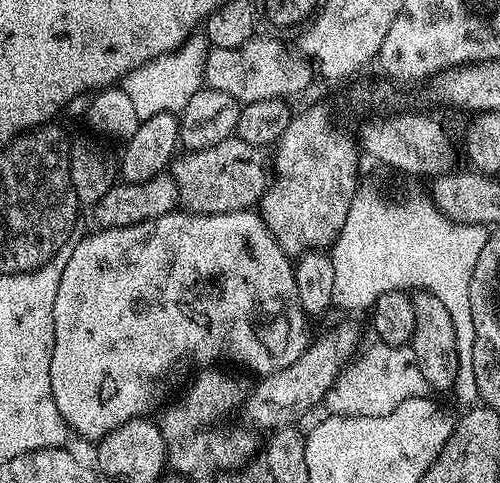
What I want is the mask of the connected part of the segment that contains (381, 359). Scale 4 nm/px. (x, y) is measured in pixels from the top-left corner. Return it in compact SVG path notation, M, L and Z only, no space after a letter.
M374 342L374 345L366 353L364 352L343 369L343 372L338 375L338 381L328 390L324 401L327 413L336 416L376 418L384 414L392 414L392 410L396 410L396 406L400 406L400 402L408 398L427 395L426 379L424 374L420 374L411 348L408 346L393 348L391 344Z

